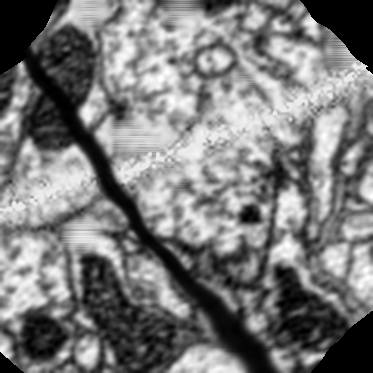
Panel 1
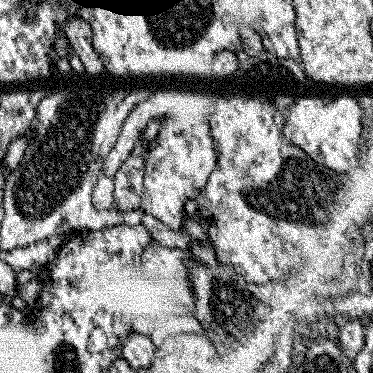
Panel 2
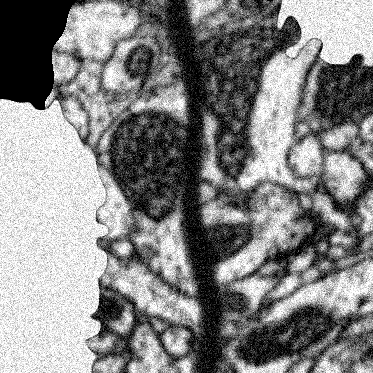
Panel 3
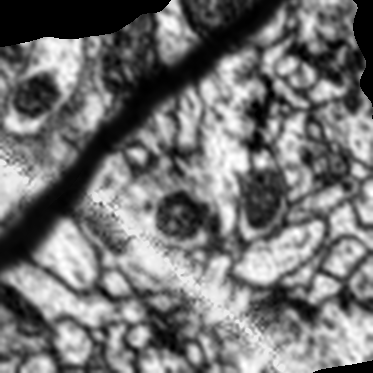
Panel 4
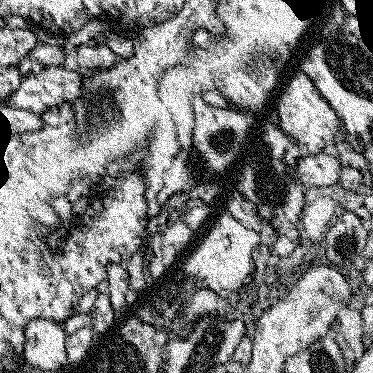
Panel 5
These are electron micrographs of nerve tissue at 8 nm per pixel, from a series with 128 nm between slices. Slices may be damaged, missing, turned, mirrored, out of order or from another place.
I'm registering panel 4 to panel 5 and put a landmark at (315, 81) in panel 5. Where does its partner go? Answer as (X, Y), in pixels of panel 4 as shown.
(54, 284)

